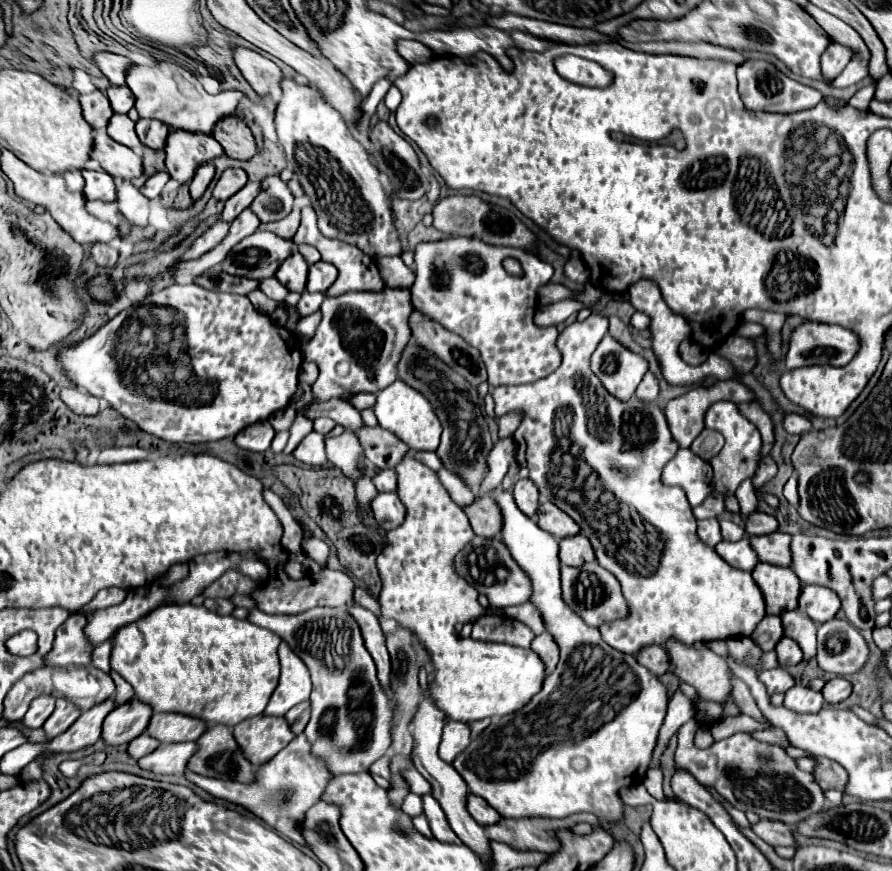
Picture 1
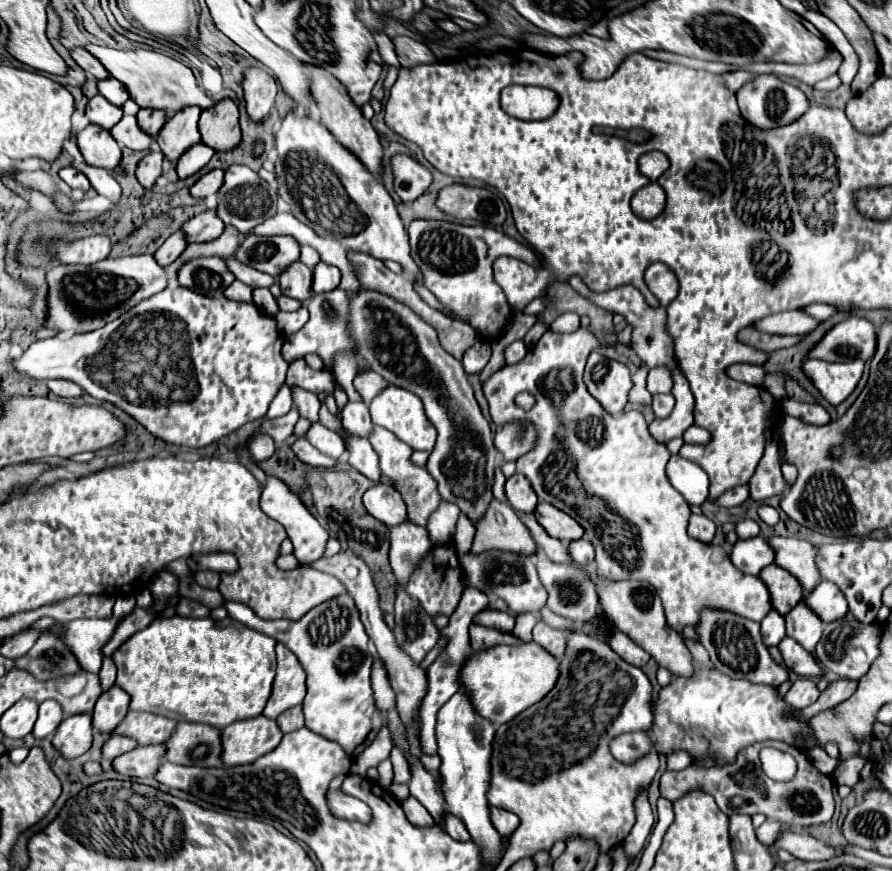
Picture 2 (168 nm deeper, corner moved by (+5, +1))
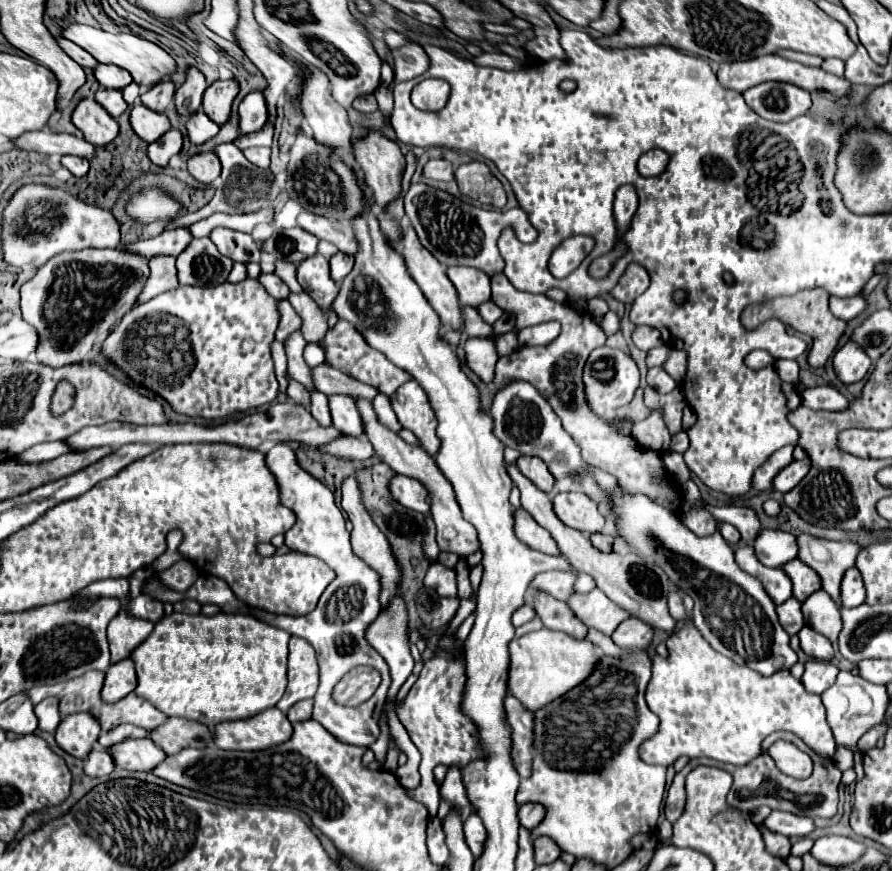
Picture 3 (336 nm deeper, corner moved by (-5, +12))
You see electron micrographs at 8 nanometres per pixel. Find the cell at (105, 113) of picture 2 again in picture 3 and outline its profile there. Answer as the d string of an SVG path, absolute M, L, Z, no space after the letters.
M99 88L95 94L95 100L113 116L119 118L125 110L127 110L127 102L123 100L123 94L119 90L107 90L107 88Z

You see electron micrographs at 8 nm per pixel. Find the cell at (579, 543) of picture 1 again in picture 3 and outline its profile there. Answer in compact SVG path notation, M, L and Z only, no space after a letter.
M599 532L597 534L593 534L593 538L591 538L591 542L601 550L601 552L609 552L609 550L613 550L613 536L609 536L609 534L601 534L599 536Z

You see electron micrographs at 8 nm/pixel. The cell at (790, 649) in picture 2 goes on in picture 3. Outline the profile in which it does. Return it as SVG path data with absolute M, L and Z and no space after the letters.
M803 626L797 636L799 636L799 642L801 642L801 650L809 658L823 660L823 662L833 660L833 646L825 636L813 632L813 628L809 628L809 626Z

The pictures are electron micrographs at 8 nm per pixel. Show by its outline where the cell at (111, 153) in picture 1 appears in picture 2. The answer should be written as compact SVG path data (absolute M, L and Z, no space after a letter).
M91 123L77 133L77 145L83 159L93 167L113 171L121 161L121 149L115 139L111 139L111 133Z

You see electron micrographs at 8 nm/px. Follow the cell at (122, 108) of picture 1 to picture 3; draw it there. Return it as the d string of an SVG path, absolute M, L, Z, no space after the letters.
M105 64L97 66L95 78L99 80L101 86L113 88L113 90L123 90L125 86L129 86L133 82L133 78L129 76L127 70L121 70L119 66L105 66Z

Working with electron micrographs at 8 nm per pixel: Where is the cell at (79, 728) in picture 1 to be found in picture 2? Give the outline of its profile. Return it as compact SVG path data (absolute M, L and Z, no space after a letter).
M79 713L61 721L53 737L53 747L63 755L63 759L75 759L91 747L91 741L93 741L91 715Z

